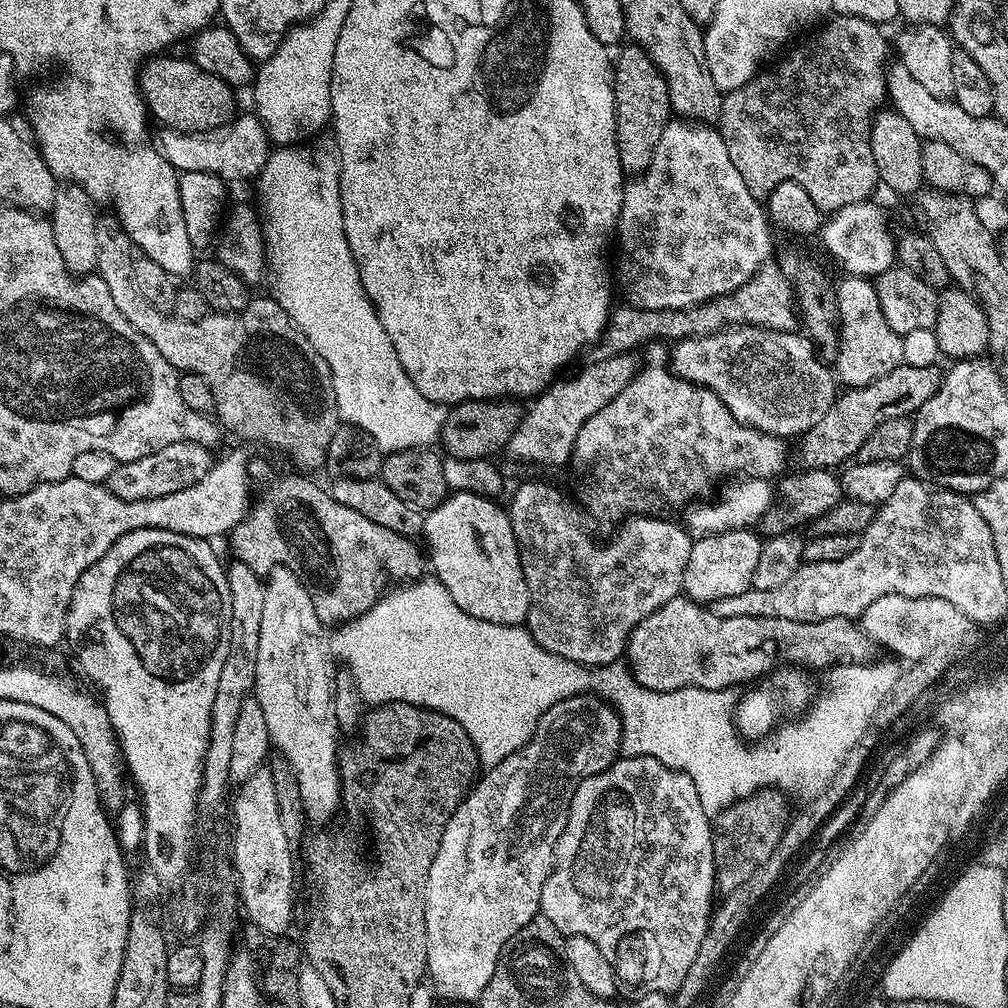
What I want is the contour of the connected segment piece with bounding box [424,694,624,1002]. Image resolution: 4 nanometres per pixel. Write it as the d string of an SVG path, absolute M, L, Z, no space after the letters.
M595 694L566 698L562 702L550 706L550 710L546 710L546 714L542 714L542 718L527 744L523 744L514 754L502 758L502 762L487 769L477 779L474 787L458 806L458 810L454 810L450 822L446 822L446 830L442 834L438 854L434 854L434 866L430 866L430 874L426 878L426 906L424 907L426 914L426 962L428 963L426 976L435 995L441 1001L443 999L479 1001L482 990L486 990L486 982L490 982L490 978L494 974L494 966L498 966L498 958L502 954L506 942L510 942L510 938L514 938L514 934L518 934L518 930L522 930L522 926L537 919L540 912L542 886L546 886L546 878L552 873L556 843L560 835L564 833L570 802L574 798L574 790L578 790L578 786L587 776L593 776L606 770L618 759L622 752L620 739L623 733L624 728L620 725L620 716L607 700Z

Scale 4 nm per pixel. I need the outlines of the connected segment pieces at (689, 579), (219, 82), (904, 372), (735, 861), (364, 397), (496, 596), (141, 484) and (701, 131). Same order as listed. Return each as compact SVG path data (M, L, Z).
M752 528L727 530L722 534L714 534L713 537L692 541L690 559L686 562L686 574L684 575L683 595L689 600L695 600L697 604L710 606L715 600L722 598L734 598L734 594L746 594L754 582L754 569L758 567L758 557L762 554L761 537L755 536Z
M167 54L155 55L140 65L138 83L151 119L153 116L157 125L179 132L209 132L229 123L237 111L232 97L233 85L214 74L206 74L188 58L179 60Z
M900 364L886 378L870 382L861 388L848 388L837 395L836 401L826 410L822 422L799 437L800 460L804 468L839 469L855 457L856 452L890 418L911 417L919 412L921 406L930 402L940 388L942 372L936 364L930 366L910 366Z
M760 788L736 800L729 808L721 810L712 826L716 887L721 893L729 894L747 883L749 879L774 854L790 821L788 800L781 789Z
M331 143L312 144L309 148L290 148L282 152L273 151L268 157L266 166L259 174L259 184L260 192L264 195L264 212L268 215L268 224L266 220L266 252L270 257L271 275L272 272L276 275L274 299L282 306L282 310L286 310L286 314L292 319L292 325L308 339L310 346L314 346L316 353L330 366L332 381L334 382L336 405L338 406L338 414L341 421L345 424L352 424L355 428L360 428L366 434L370 434L370 438L374 438L374 442L378 445L380 451L385 454L389 452L401 452L407 448L427 448L435 445L440 439L440 431L448 417L448 408L443 404L434 402L430 398L426 398L426 394L422 394L418 390L418 386L414 386L414 382L410 382L410 378L406 374L402 362L398 362L398 354L394 354L394 346L390 342L390 338L386 338L386 330L382 330L376 308L370 302L370 298L362 286L360 268L354 262L354 254L350 254L350 246L346 242L346 230L342 226L340 153L336 151Z
M452 492L437 508L425 515L422 540L428 543L426 556L430 561L431 571L432 568L436 571L433 572L435 579L448 591L450 598L454 598L454 602L458 602L458 606L466 610L466 614L495 624L523 625L528 619L530 594L514 538L512 520L507 511L503 507L500 509L496 503L495 499L473 492Z
M171 443L154 454L146 455L126 464L117 463L114 474L110 474L106 487L126 501L144 501L146 498L162 498L177 493L208 476L214 463L211 449L196 443Z
M669 122L662 130L662 138L658 138L658 146L654 146L654 158L650 158L650 166L646 166L644 172L633 175L624 186L620 217L614 233L615 287L619 295L621 292L628 299L625 301L631 307L642 310L695 308L698 304L707 304L709 300L717 300L719 296L729 296L731 292L737 292L747 280L753 279L757 275L756 271L767 262L768 247L772 244L772 236L768 233L768 228L770 229L770 221L765 209L761 201L750 194L746 182L742 182L742 174L738 174L734 162L730 162L730 154L726 150L726 142L722 142L719 127L703 122Z

